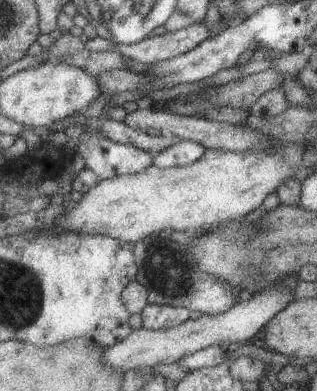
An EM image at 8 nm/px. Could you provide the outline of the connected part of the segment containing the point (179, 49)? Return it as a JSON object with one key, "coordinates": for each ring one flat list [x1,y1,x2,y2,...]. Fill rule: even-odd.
{"coordinates":[[204,21,198,25,167,32,161,36,147,36,133,44,117,44,111,39,111,51,135,62,155,63,182,55,208,38]]}

